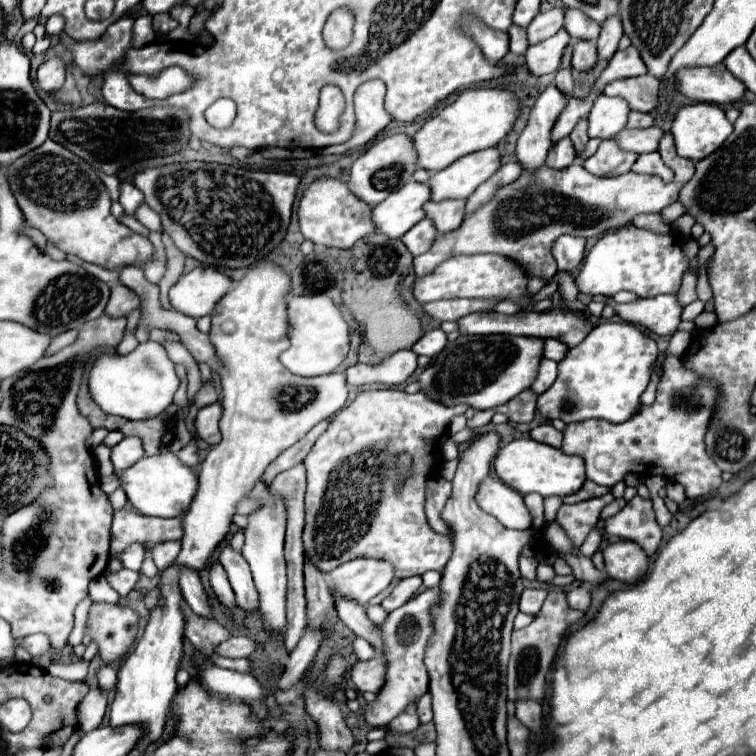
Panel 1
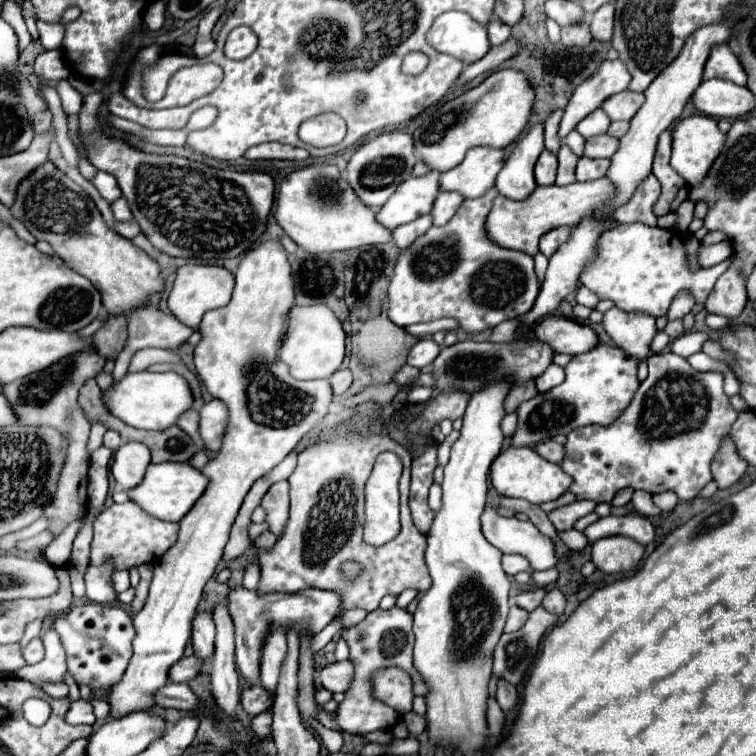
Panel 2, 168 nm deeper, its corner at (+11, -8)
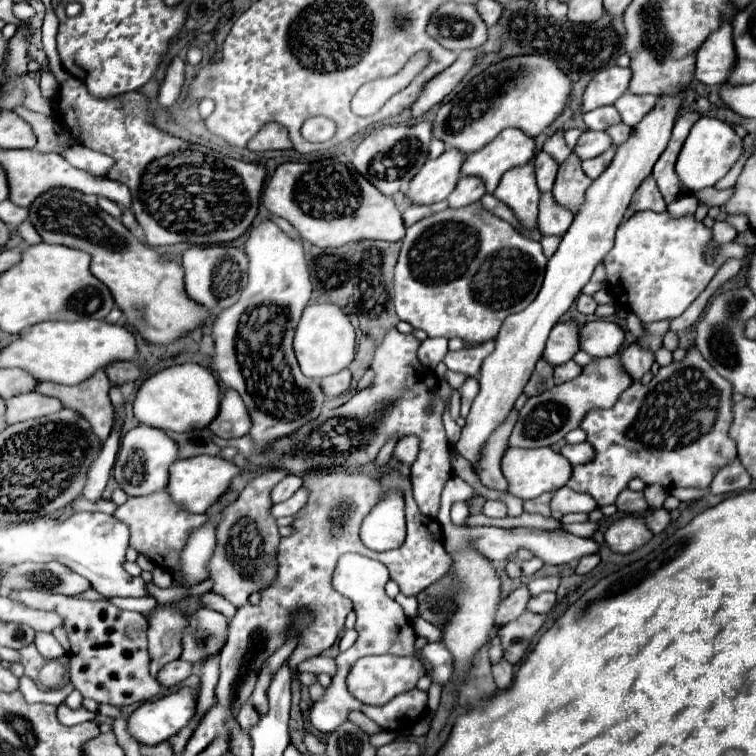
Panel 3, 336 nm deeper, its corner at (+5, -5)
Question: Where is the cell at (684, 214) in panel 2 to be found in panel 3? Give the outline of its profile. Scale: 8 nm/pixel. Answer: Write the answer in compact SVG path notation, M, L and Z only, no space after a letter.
M707 188L707 190L701 190L697 196L697 200L709 204L709 206L723 206L729 198L731 198L731 192L733 188L725 188L725 190L717 190L717 188Z

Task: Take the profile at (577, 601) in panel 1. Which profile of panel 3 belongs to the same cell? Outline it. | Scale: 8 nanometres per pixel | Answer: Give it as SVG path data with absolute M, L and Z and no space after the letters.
M545 592L545 594L539 594L539 596L533 596L529 602L527 602L527 610L529 612L535 612L535 614L545 614L553 608L557 596L551 594L551 592Z

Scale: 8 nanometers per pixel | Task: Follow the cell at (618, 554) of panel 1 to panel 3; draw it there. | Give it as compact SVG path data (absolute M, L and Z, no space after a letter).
M625 516L611 522L605 532L605 544L617 554L629 554L653 538L643 516Z

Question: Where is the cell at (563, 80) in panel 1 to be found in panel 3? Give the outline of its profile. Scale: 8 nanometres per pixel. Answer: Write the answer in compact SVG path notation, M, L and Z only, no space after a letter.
M561 130L555 132L555 134L543 144L543 150L549 152L549 156L557 160L557 164L563 164L563 162L571 156L571 148L565 144Z

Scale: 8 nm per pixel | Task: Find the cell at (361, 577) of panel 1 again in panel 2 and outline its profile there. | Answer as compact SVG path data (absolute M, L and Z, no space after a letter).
M237 585L229 589L227 593L229 601L229 615L233 619L235 627L235 663L245 679L249 679L253 685L257 685L259 675L259 649L263 641L263 633L271 623L281 623L281 627L287 629L287 625L295 625L297 633L305 627L313 633L319 633L331 619L345 613L343 609L343 597L337 591L325 591L325 589L303 589L297 593L257 593L249 591L243 585Z

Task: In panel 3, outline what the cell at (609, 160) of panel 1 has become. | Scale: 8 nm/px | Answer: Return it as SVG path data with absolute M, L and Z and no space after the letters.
M609 148L607 152L603 152L603 154L599 154L597 158L591 158L591 160L585 160L583 162L583 172L591 178L591 180L595 180L609 164L611 164L611 160L613 160L613 156L615 156L615 148Z

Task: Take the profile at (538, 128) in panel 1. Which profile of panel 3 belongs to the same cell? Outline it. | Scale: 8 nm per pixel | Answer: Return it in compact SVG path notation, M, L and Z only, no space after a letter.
M533 160L531 164L525 164L523 168L515 168L511 172L507 172L507 176L503 176L503 180L499 182L497 190L493 192L493 196L497 200L501 200L505 206L511 208L511 212L515 214L515 218L519 220L521 228L523 230L537 230L539 224L537 224L537 204L539 204L539 188L535 184L535 168L533 168Z

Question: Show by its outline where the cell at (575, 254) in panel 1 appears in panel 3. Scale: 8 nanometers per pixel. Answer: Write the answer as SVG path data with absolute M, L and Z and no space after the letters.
M543 192L539 198L539 230L543 236L555 234L555 236L563 236L567 232L567 228L573 222L573 214L567 212L565 208L559 208L559 204L555 204L553 194L551 192Z

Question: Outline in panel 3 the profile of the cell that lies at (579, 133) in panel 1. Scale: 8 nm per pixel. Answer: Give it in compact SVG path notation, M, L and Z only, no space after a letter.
M571 154L559 166L559 174L553 186L553 198L557 204L577 214L585 202L585 192L591 186L591 182L593 180L587 178L585 172L581 170L581 160L575 154Z

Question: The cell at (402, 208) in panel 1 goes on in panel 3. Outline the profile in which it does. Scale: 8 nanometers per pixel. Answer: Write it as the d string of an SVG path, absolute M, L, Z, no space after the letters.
M447 148L439 158L427 160L427 164L423 164L421 172L417 172L415 180L411 180L411 186L405 192L407 202L433 204L445 200L461 178L463 162L465 154L457 148Z

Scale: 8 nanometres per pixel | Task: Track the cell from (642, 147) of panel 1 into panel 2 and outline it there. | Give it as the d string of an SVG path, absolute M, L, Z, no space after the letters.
M597 135L593 139L587 139L585 143L585 157L613 157L619 149L619 139L613 139L611 135Z

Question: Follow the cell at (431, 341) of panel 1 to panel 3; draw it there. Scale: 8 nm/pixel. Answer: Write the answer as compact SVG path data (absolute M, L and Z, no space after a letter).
M425 338L419 346L419 360L423 366L435 370L435 366L447 354L447 340L445 338Z

